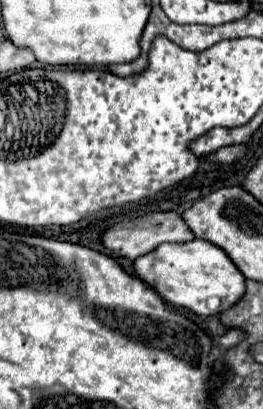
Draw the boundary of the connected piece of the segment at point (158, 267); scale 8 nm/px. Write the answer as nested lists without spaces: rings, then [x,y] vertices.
[[[192,239],[188,243],[164,243],[152,253],[138,257],[132,263],[136,277],[146,281],[164,301],[184,307],[202,317],[218,315],[230,309],[244,293],[244,275],[232,265],[230,257],[216,245],[204,239]]]

